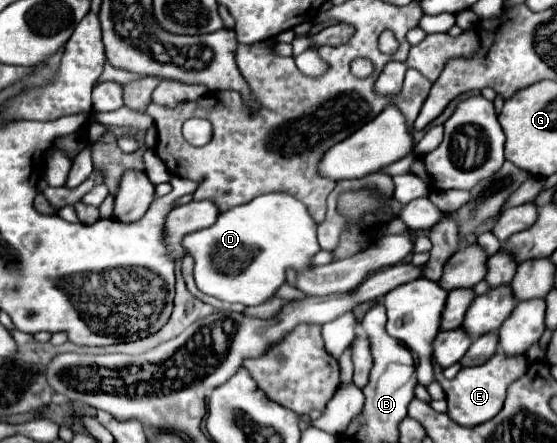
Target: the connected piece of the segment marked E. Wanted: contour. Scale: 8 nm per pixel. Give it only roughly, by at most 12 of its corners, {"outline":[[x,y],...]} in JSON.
{"outline":[[525,355],[489,361],[435,379],[447,415],[465,427],[493,419],[505,391],[529,367]]}

